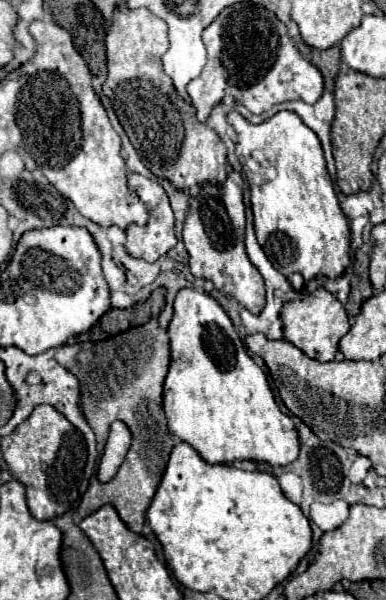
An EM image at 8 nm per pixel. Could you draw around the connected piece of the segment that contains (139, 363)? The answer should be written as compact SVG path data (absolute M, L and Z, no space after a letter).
M151 319L145 325L127 329L125 333L119 333L105 341L63 345L55 353L55 361L79 379L81 409L97 437L99 451L103 451L105 447L109 425L117 419L123 421L133 435L133 443L117 475L105 485L93 479L77 511L81 517L87 517L103 505L113 505L121 521L131 531L141 533L147 507L165 473L167 459L173 449L173 437L167 429L167 419L161 407L163 379L171 363L167 331L157 323L157 319Z

